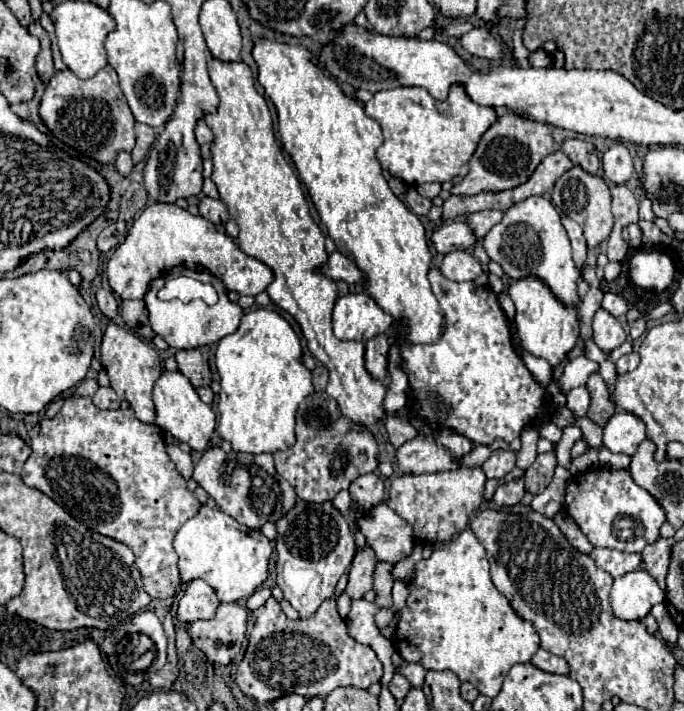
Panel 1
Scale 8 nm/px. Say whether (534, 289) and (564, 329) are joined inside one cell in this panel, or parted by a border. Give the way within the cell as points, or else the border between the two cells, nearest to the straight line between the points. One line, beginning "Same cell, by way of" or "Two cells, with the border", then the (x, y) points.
Same cell, by way of (566, 320)

